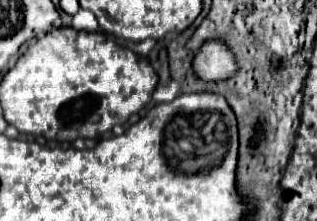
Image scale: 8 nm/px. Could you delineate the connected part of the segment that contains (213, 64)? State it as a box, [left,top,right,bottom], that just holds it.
[191,39,239,83]

